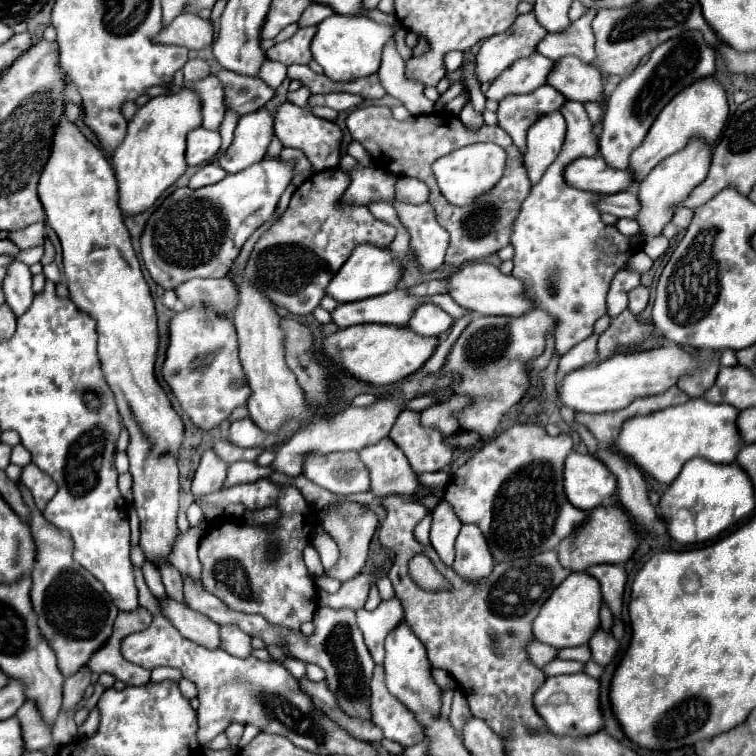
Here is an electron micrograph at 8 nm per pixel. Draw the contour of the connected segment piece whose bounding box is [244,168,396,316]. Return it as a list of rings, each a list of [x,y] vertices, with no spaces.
[[[340,168],[316,172],[296,188],[286,212],[256,242],[244,274],[246,280],[258,286],[276,306],[298,316],[310,314],[320,304],[334,274],[358,244],[392,244],[396,236],[394,226],[374,218],[366,206],[340,204],[348,184],[348,176]]]

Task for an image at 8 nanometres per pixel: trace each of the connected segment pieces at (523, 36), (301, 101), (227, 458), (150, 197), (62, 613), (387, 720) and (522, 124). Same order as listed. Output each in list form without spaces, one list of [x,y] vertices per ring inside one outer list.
[[[532,12],[518,16],[506,32],[490,36],[482,42],[474,68],[476,80],[480,84],[492,82],[514,60],[532,54],[542,36],[546,36],[546,30],[538,24]]]
[[[302,86],[300,90],[288,94],[288,102],[296,104],[296,106],[306,106],[306,104],[308,104],[308,98],[310,98],[310,90],[304,88],[304,86]]]
[[[218,440],[212,448],[216,452],[216,456],[220,460],[224,460],[226,464],[234,464],[238,460],[250,460],[254,462],[258,458],[258,454],[262,454],[262,450],[248,450],[248,448],[234,448],[232,444],[226,444],[226,440]]]
[[[188,88],[178,94],[158,96],[144,104],[136,116],[128,122],[128,134],[112,154],[112,166],[120,190],[120,210],[126,216],[136,216],[146,212],[166,188],[170,188],[188,168],[184,160],[186,134],[198,128],[202,122],[202,112],[198,108],[198,96]]]
[[[18,484],[18,488],[20,488],[22,498],[26,500],[26,504],[30,504],[30,508],[32,508],[32,526],[30,528],[32,528],[32,538],[36,542],[36,562],[34,562],[34,568],[32,568],[32,580],[34,580],[34,584],[32,584],[32,606],[38,614],[38,628],[46,636],[50,648],[56,652],[60,672],[66,674],[66,678],[68,678],[70,674],[74,674],[82,666],[86,666],[90,656],[110,638],[112,624],[114,624],[114,618],[118,614],[118,608],[114,606],[114,602],[110,600],[110,594],[102,588],[102,584],[72,558],[74,544],[70,540],[70,534],[54,528],[42,516],[42,512],[38,512],[38,508],[34,508],[34,502],[30,500],[30,492],[26,492],[26,488],[22,488],[22,484]]]
[[[382,666],[374,668],[374,678],[370,688],[372,688],[372,712],[374,712],[372,722],[384,732],[384,738],[398,742],[404,748],[420,744],[424,740],[422,726],[416,722],[414,714],[402,706],[398,698],[390,696],[384,684]]]
[[[549,84],[531,93],[508,95],[500,100],[498,124],[512,136],[514,144],[524,156],[528,124],[534,124],[534,120],[546,112],[560,110],[564,102],[566,98]]]

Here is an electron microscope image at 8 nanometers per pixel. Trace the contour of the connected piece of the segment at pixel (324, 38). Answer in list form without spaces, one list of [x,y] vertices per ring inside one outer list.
[[[330,16],[316,26],[316,36],[312,40],[312,56],[324,68],[324,74],[334,82],[350,82],[356,78],[370,76],[380,68],[382,46],[392,38],[386,24],[378,24],[366,16],[348,18],[348,16]]]

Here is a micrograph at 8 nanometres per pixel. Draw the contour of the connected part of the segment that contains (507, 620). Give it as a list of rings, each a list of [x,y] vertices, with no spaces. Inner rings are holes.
[[[388,494],[380,506],[386,510],[386,518],[380,524],[378,538],[396,554],[388,578],[406,610],[404,620],[424,644],[430,664],[452,674],[468,700],[470,712],[482,718],[498,736],[504,736],[514,724],[528,728],[544,726],[534,712],[532,696],[546,676],[526,658],[524,644],[532,640],[532,622],[540,606],[572,574],[558,564],[558,552],[550,550],[532,558],[498,562],[488,578],[466,582],[450,566],[442,564],[432,546],[422,546],[414,538],[416,524],[428,514],[422,502],[408,500],[402,494]],[[418,552],[424,552],[456,588],[448,592],[426,592],[418,588],[408,576],[408,560]]]

